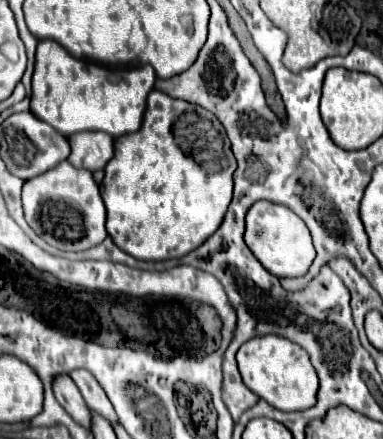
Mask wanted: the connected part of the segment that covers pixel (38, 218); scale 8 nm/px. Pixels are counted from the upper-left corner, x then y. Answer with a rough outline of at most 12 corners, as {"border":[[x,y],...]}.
{"border":[[68,161],[22,187],[28,225],[62,251],[106,233],[100,189]]}

